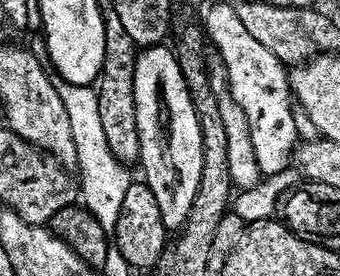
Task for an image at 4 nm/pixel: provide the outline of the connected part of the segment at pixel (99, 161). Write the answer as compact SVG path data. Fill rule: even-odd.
M59 81L56 85L56 91L65 105L66 114L70 119L70 132L74 135L74 146L76 152L76 168L78 177L78 194L81 205L91 212L98 220L103 230L112 236L116 233L118 214L121 212L123 197L132 181L132 176L128 174L129 170L125 163L120 162L110 150L110 143L106 139L106 132L103 131L102 119L99 117L98 98L95 89L92 86L70 85L65 81Z

